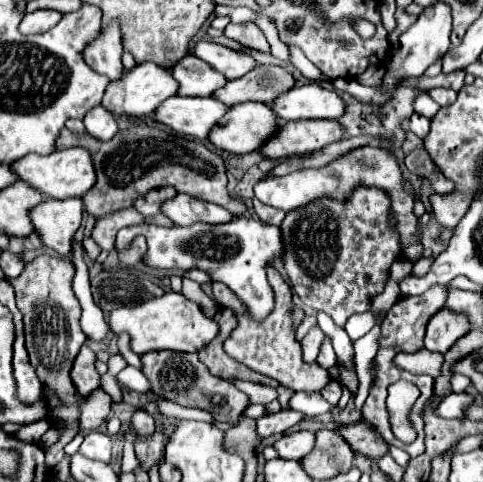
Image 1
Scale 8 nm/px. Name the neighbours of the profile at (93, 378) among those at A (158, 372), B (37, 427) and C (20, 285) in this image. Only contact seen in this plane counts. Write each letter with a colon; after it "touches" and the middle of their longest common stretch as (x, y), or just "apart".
A: apart
B: apart
C: touches (71, 373)

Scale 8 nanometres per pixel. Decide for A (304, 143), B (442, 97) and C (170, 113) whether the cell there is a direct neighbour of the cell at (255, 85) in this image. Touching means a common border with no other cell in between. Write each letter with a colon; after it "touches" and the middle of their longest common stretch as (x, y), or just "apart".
A: apart
B: apart
C: touches (222, 101)

